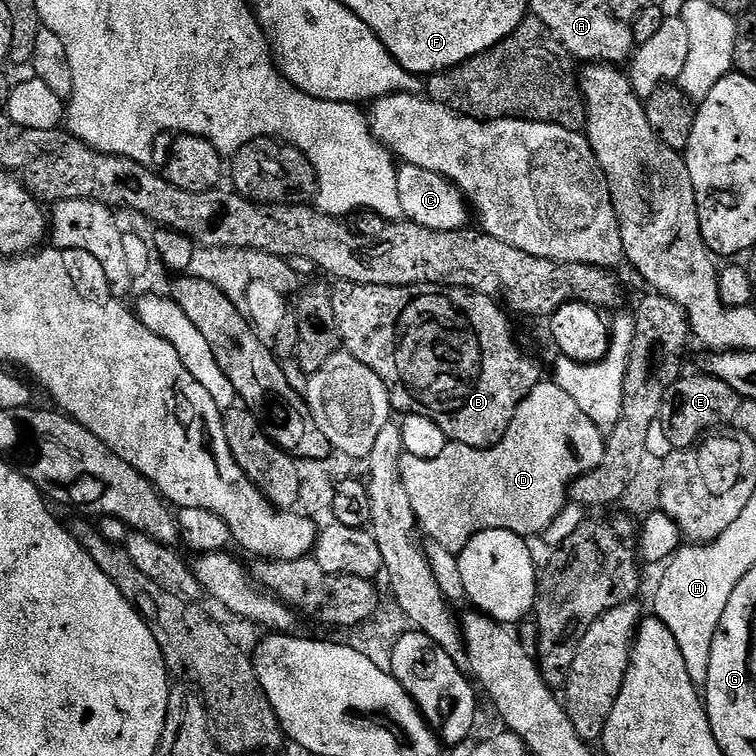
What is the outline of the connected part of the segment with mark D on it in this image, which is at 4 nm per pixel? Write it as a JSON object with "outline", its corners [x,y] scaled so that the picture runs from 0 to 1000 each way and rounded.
{"outline":[[[716,505],[683,538],[672,571],[660,590],[623,593],[595,585],[574,608],[536,601],[529,606],[529,631],[560,708],[562,704],[573,721],[607,733],[632,705],[643,701],[675,701],[694,712],[705,712],[722,702],[739,685],[746,665],[753,665],[758,638],[792,619],[800,597],[800,573],[780,558],[775,548],[770,548],[765,532],[759,532],[759,526],[754,526],[741,508]]]}

